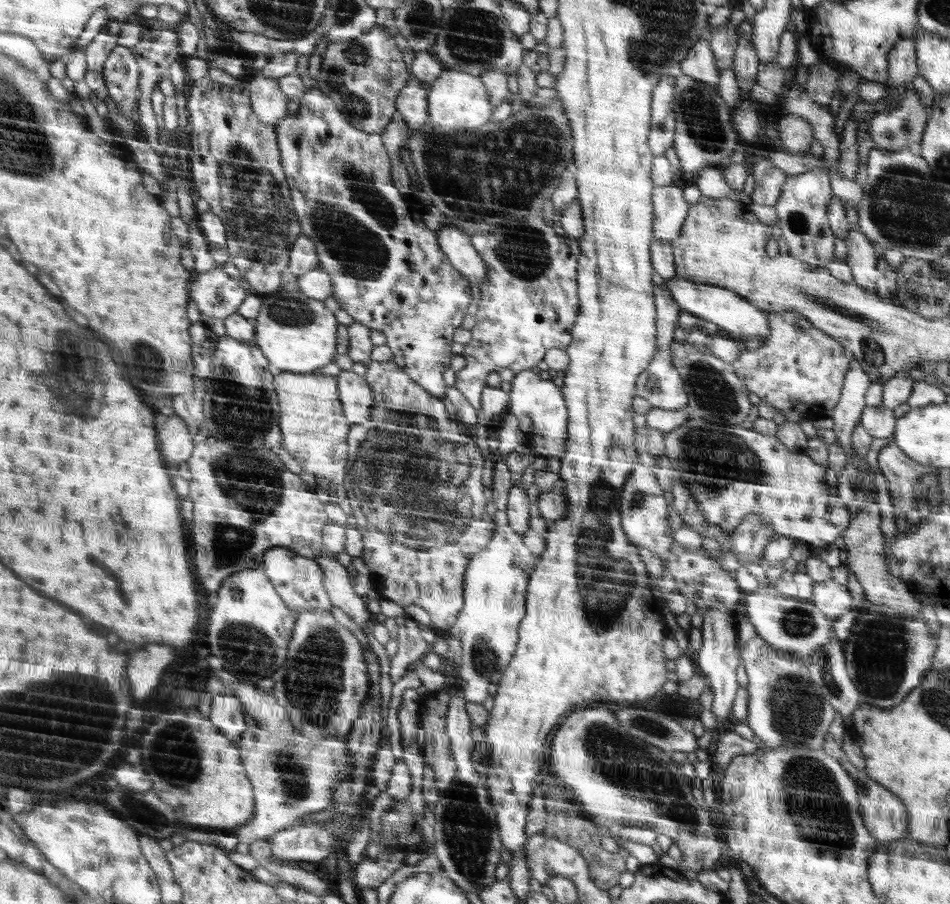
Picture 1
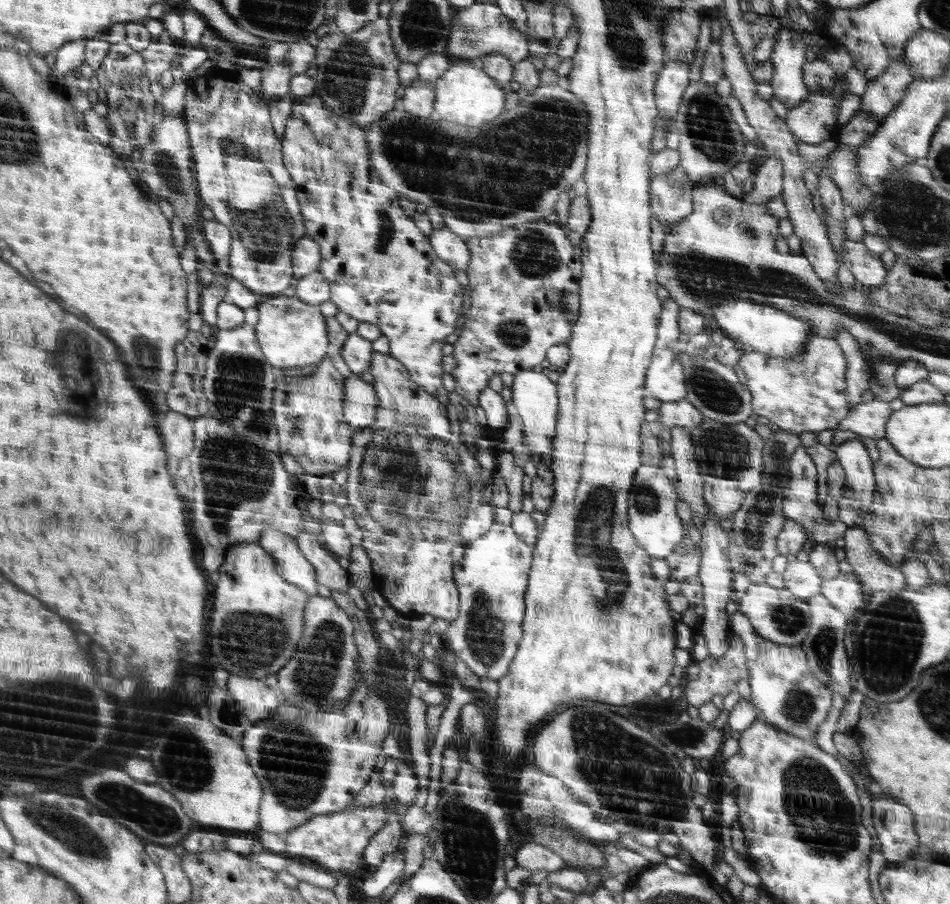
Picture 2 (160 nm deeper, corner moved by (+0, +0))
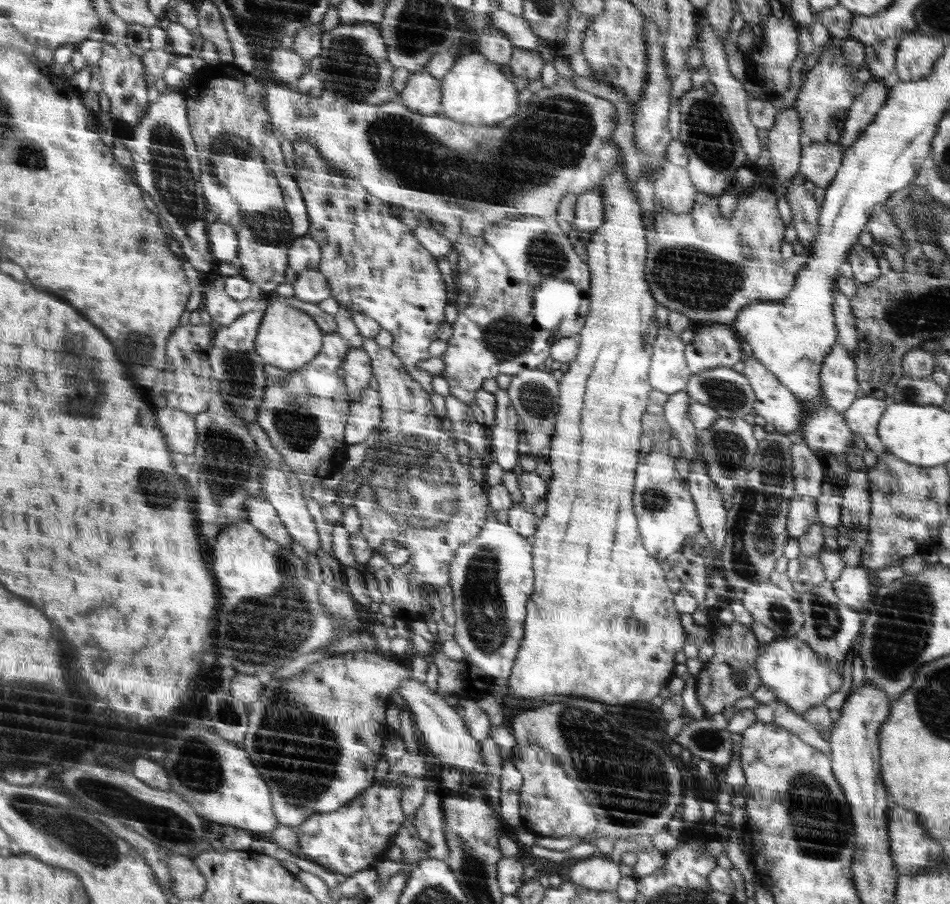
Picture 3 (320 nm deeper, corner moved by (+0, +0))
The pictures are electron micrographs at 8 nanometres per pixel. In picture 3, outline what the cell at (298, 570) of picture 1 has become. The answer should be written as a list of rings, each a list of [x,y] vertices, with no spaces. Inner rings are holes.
[[[250,497],[248,502],[248,520],[270,540],[284,545],[291,550],[292,536],[285,527],[284,521],[277,515],[268,500],[262,497]]]

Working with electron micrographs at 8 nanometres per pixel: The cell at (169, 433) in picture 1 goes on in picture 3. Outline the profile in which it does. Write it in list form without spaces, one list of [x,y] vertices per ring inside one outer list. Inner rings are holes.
[[[166,406],[158,410],[158,424],[162,424],[162,432],[166,440],[170,440],[170,448],[191,459],[198,440],[194,415]]]

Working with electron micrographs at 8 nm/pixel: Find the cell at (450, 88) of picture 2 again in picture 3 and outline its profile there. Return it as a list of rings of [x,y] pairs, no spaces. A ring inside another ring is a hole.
[[[468,54],[460,60],[455,60],[454,66],[447,76],[441,79],[443,90],[442,108],[438,112],[459,123],[496,124],[509,119],[518,110],[518,90],[508,80],[496,63],[481,54]]]

